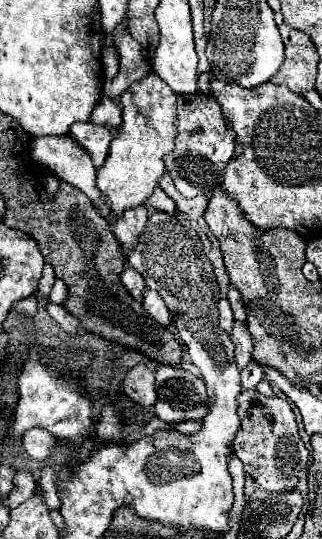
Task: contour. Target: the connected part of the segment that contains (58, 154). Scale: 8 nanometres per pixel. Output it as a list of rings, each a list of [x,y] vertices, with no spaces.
[[[42,136],[32,142],[32,160],[56,172],[64,182],[80,188],[94,206],[98,206],[104,218],[110,218],[104,212],[104,200],[100,200],[100,192],[96,192],[96,170],[92,168],[92,160],[68,140],[68,136]]]

